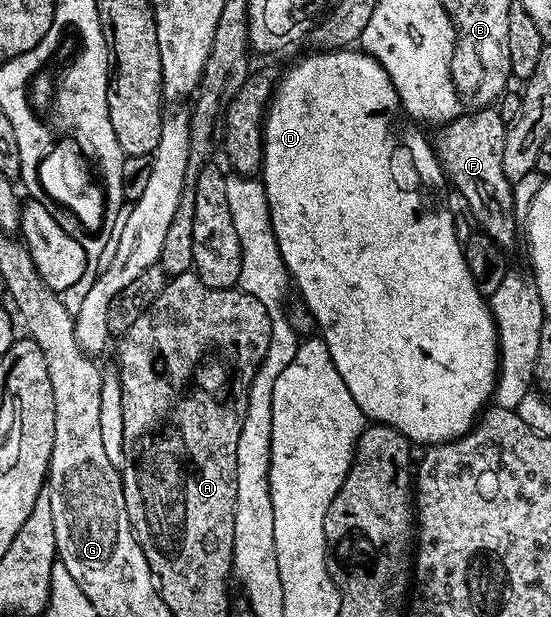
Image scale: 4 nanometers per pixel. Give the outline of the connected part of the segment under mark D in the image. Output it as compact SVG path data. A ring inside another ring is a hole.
M347 49L339 51L329 51L327 53L312 53L308 55L301 63L296 63L288 72L279 80L278 86L275 88L271 97L271 102L267 106L266 114L263 120L264 134L264 162L262 168L262 182L264 192L266 193L266 201L270 205L270 221L272 222L272 232L278 241L278 249L280 256L284 262L284 268L288 270L291 282L296 283L296 287L300 290L303 306L306 308L309 316L313 320L324 326L322 338L324 344L330 349L330 357L334 361L334 365L338 369L338 373L342 373L342 381L346 381L346 389L350 389L350 397L354 397L354 401L358 405L358 409L362 409L362 413L373 424L383 425L385 427L393 427L398 433L402 433L413 444L419 445L435 445L438 443L450 443L454 439L463 439L473 427L476 426L482 412L489 406L490 400L493 398L496 390L496 380L500 369L500 339L496 335L496 319L492 316L492 308L489 300L480 292L478 285L474 281L474 277L470 273L470 269L466 265L466 257L462 244L455 236L455 214L453 209L444 204L444 199L440 196L440 190L446 187L446 176L443 167L440 166L439 159L433 144L423 135L421 128L416 125L408 125L412 127L400 127L406 123L406 116L402 110L402 104L398 93L394 89L394 85L390 81L390 77L386 73L386 69L382 69L382 65L372 55L365 55L360 49Z

